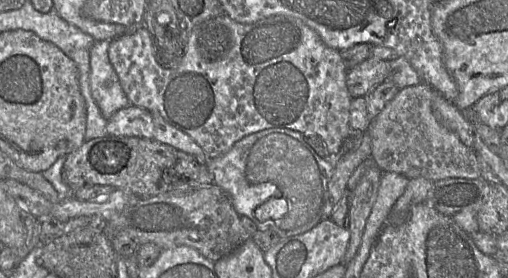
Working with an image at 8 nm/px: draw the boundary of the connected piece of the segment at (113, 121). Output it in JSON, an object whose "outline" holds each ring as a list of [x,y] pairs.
{"outline":[[[129,105],[117,111],[107,122],[108,135],[154,138],[152,113],[144,108]]]}

